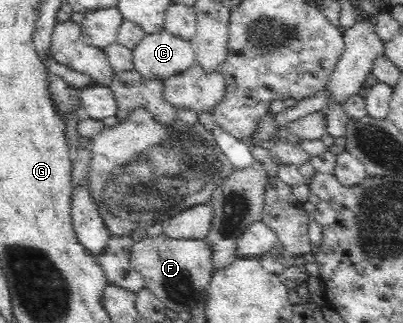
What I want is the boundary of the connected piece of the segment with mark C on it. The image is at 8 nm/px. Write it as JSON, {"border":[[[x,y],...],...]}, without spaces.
{"border":[[[166,29],[158,33],[145,34],[133,49],[133,70],[139,72],[144,79],[158,76],[163,81],[166,77],[184,72],[195,64],[196,54],[192,49],[191,41],[178,37]]]}

